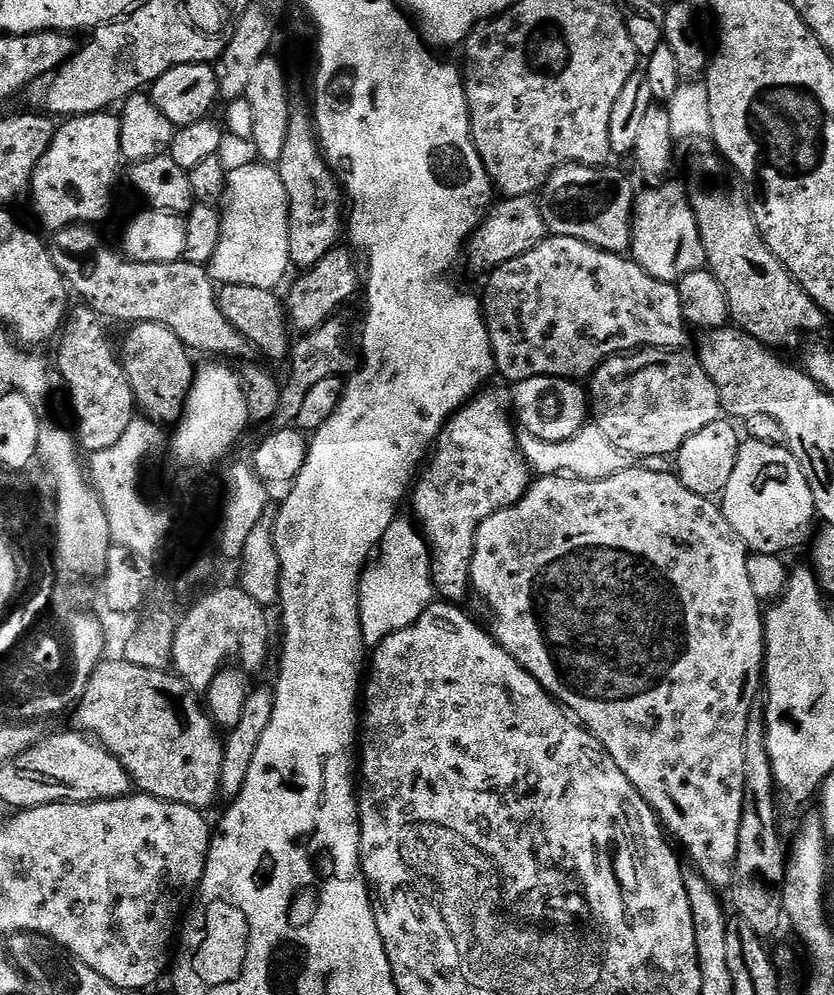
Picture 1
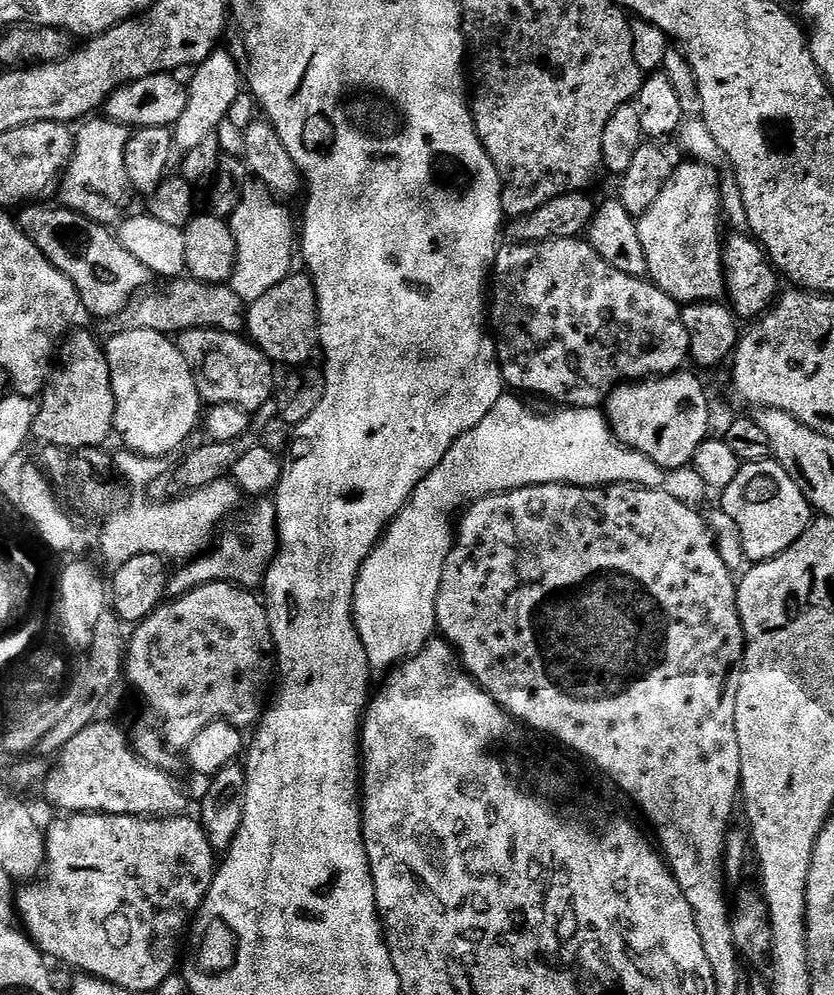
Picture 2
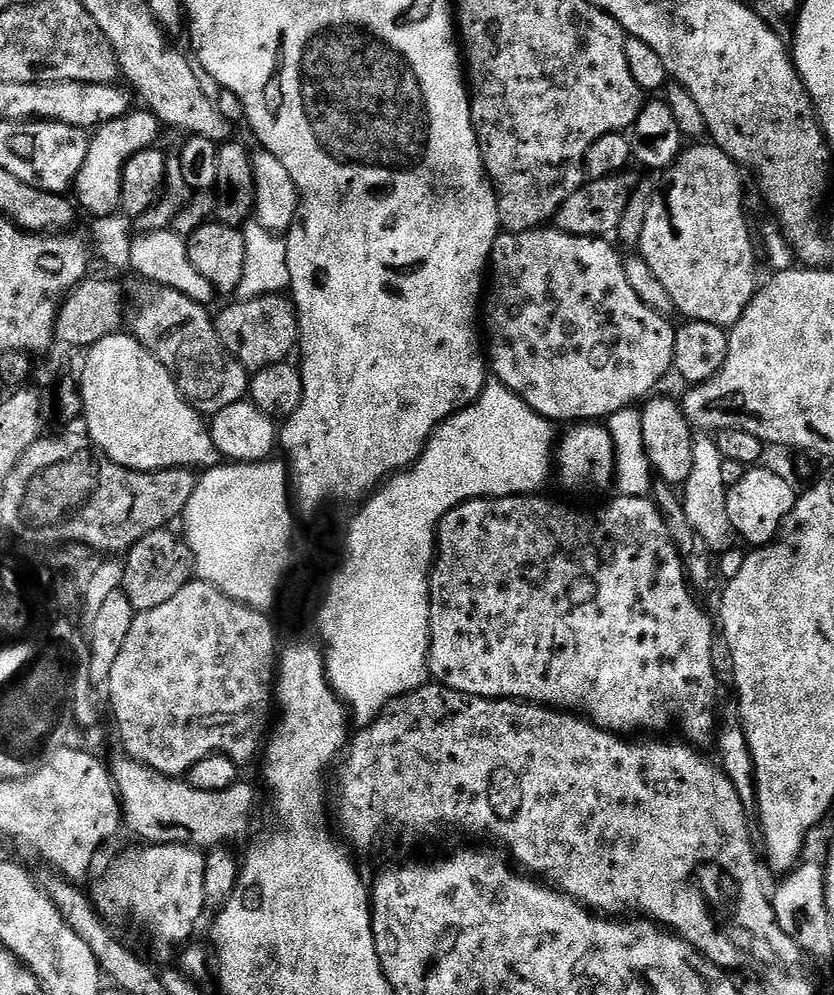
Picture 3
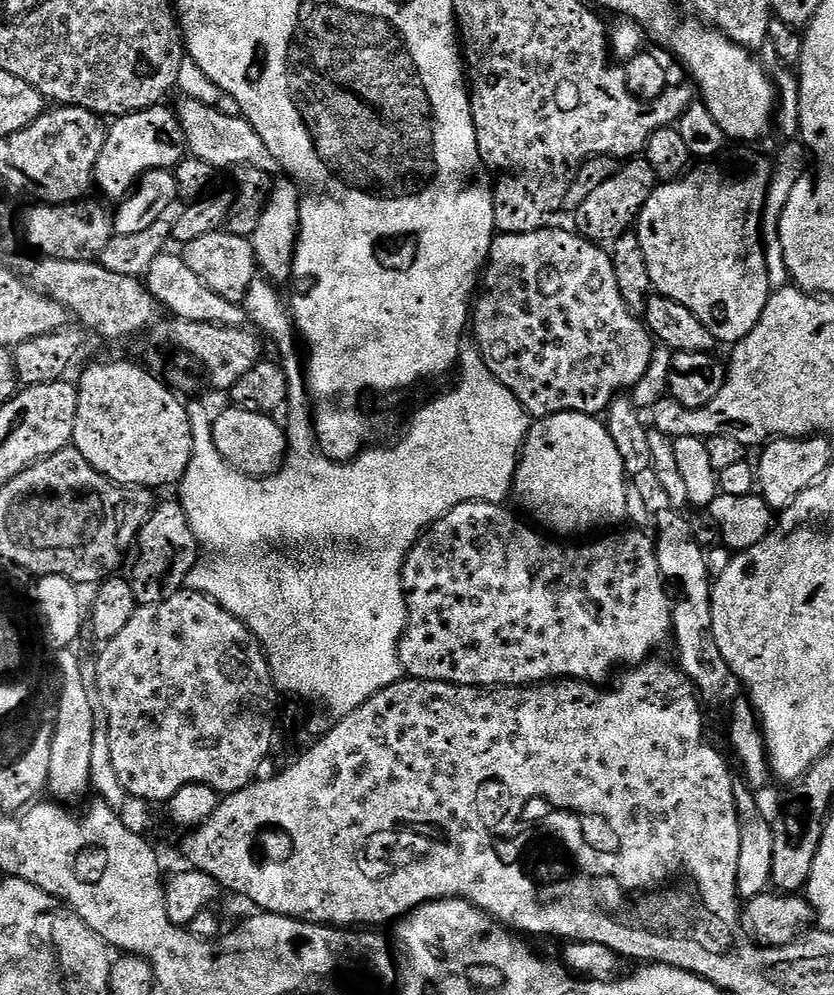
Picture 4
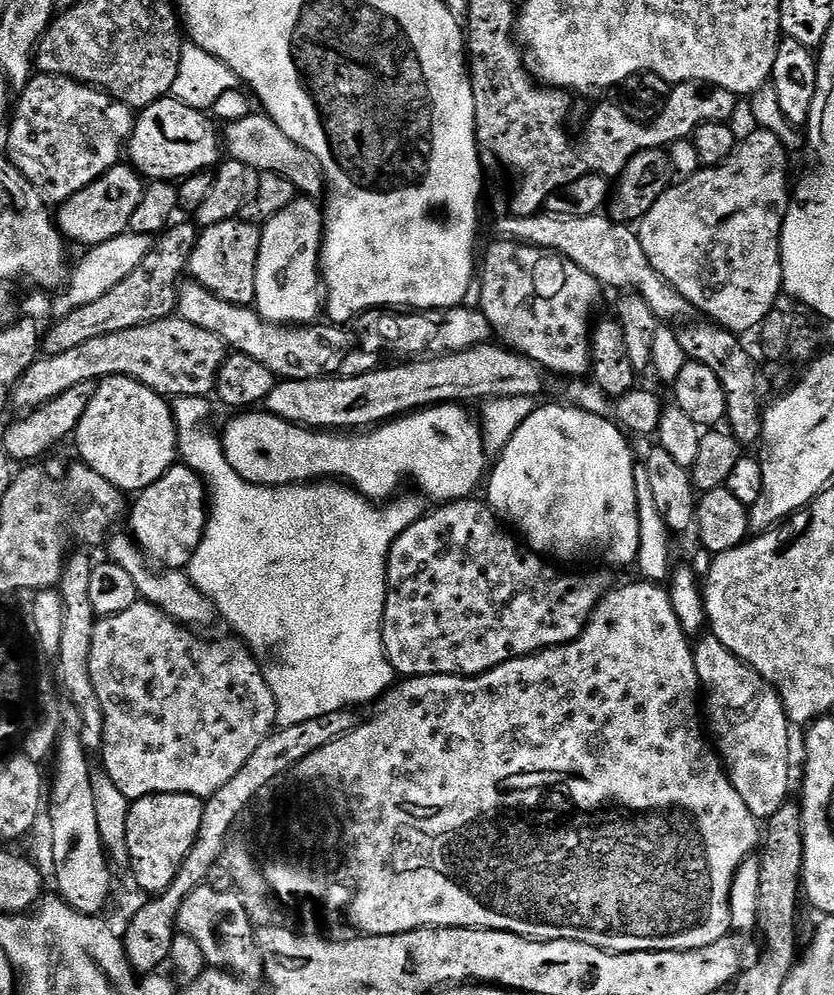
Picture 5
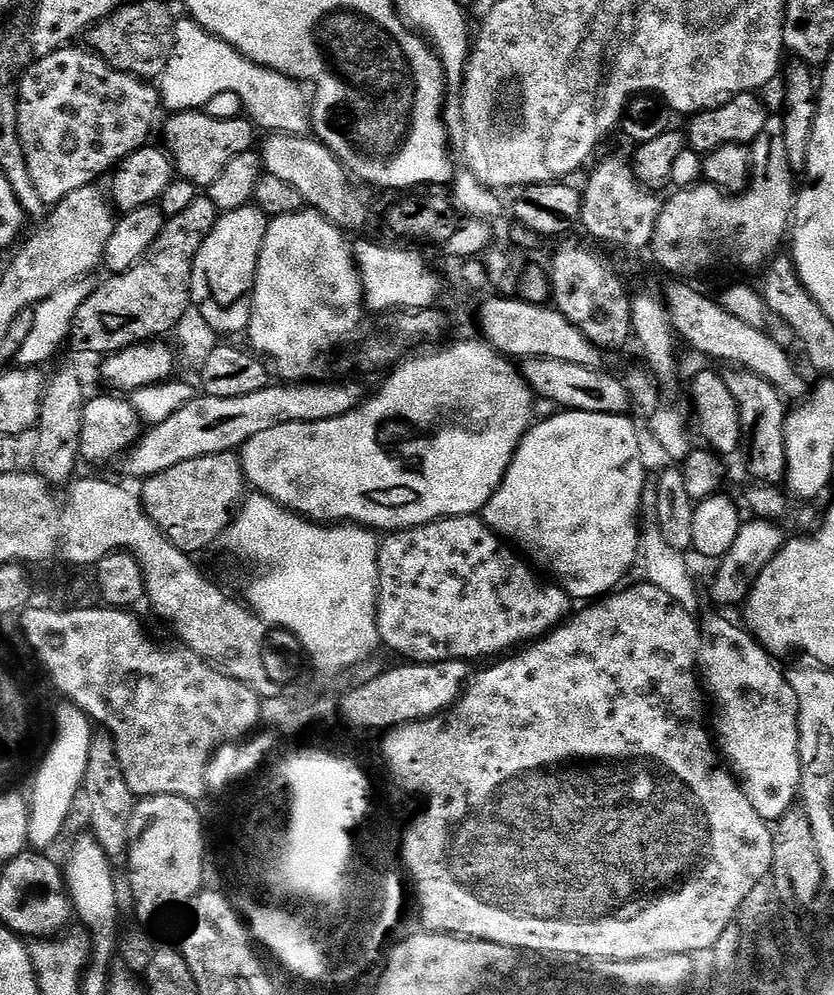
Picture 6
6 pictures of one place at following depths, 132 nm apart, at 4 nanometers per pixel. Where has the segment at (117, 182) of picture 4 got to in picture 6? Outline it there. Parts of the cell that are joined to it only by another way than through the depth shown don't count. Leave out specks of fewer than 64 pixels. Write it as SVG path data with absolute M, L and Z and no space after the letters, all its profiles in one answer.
M204 110L191 112L173 112L164 124L163 147L172 157L177 173L183 179L196 185L197 189L206 190L226 170L230 158L238 158L238 154L253 151L258 135L251 120L237 118L222 121L219 118L208 117Z

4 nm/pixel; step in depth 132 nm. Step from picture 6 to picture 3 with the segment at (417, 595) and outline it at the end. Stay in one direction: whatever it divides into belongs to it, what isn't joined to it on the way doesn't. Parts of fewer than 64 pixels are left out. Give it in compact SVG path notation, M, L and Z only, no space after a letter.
M529 494L527 496L497 496L495 498L485 498L482 500L468 500L460 504L450 514L442 518L436 534L436 559L432 562L432 578L430 581L430 591L428 601L430 602L430 646L428 647L428 670L431 679L437 684L443 684L445 688L453 688L459 692L465 692L471 696L481 696L491 700L519 700L530 704L543 704L549 708L571 712L582 716L586 720L605 728L608 732L617 734L660 734L663 728L668 728L677 720L683 739L693 746L705 746L717 739L718 736L718 712L716 707L720 704L720 680L716 677L716 668L712 665L712 647L718 644L718 628L706 613L700 609L698 601L692 597L693 589L686 579L685 563L682 559L681 549L676 543L667 521L656 507L652 498L643 496L621 496L613 495L613 500L609 504L604 504L601 508L571 508L568 504L559 504L556 500L547 500L544 494Z

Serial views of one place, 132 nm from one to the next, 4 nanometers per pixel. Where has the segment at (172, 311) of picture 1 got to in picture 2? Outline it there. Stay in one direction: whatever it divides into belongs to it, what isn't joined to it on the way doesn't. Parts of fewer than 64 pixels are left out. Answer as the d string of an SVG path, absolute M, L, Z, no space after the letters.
M32 202L21 207L18 223L22 234L26 234L26 238L30 238L30 242L34 242L38 250L42 250L45 258L58 270L62 270L66 278L70 278L70 282L74 282L76 293L80 296L80 303L85 313L88 311L90 315L100 316L99 318L118 315L135 296L151 285L148 283L153 283L152 272L146 264L138 262L138 258L134 258L130 250L126 250L124 241L109 225L100 224L89 216L83 216L81 212L72 212L63 206L55 207L43 208L40 202Z

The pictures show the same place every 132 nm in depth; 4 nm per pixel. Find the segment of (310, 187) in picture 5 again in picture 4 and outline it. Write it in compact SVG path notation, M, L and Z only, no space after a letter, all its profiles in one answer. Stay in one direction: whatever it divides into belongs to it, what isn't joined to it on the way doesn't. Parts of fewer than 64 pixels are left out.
M187 98L181 101L180 105L175 105L174 111L180 123L184 125L191 155L202 158L204 162L210 162L210 166L217 170L223 170L223 168L235 170L246 167L261 168L263 172L269 174L277 171L276 159L270 154L266 142L262 142L258 130L254 130L254 126L244 119L243 115L227 117L211 104L203 104Z

